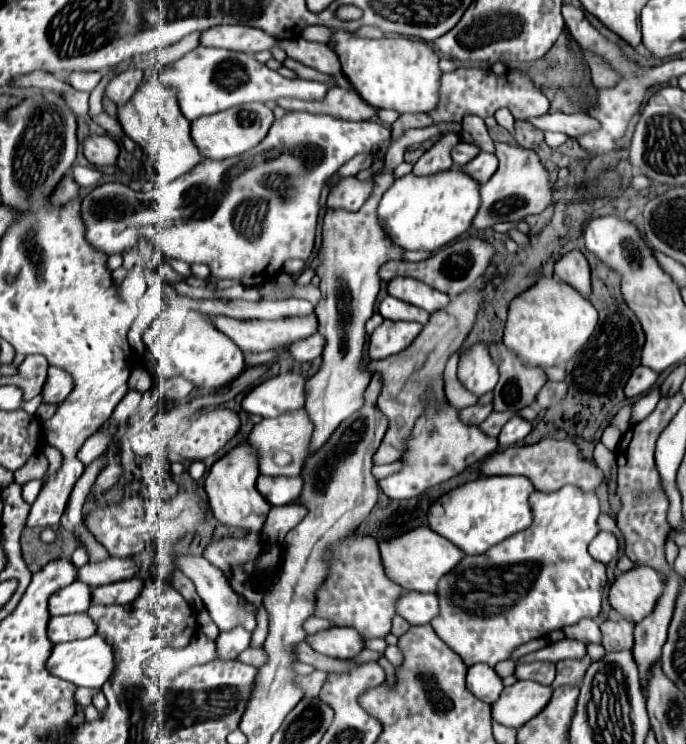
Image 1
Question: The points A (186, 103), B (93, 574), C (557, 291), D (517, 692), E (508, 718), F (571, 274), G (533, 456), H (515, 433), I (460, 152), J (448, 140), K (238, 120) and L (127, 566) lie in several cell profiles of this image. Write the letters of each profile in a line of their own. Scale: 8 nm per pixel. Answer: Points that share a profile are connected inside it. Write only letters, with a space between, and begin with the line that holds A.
A
B L
C
D E
F
G
H
I
J
K

